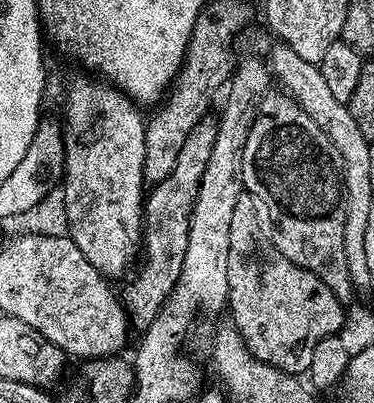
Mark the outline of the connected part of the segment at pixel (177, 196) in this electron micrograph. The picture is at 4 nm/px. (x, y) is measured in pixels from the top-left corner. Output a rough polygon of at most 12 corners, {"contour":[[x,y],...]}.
{"contour":[[217,122],[197,123],[144,206],[140,270],[122,292],[151,326],[178,283]]}

